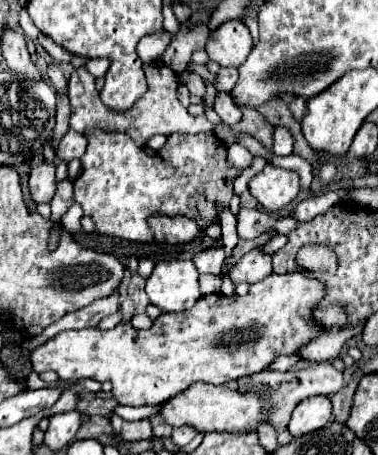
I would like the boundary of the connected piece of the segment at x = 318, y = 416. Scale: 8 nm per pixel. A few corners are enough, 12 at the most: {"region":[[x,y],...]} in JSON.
{"region":[[307,397],[295,407],[287,431],[293,437],[325,427],[331,401]]}

